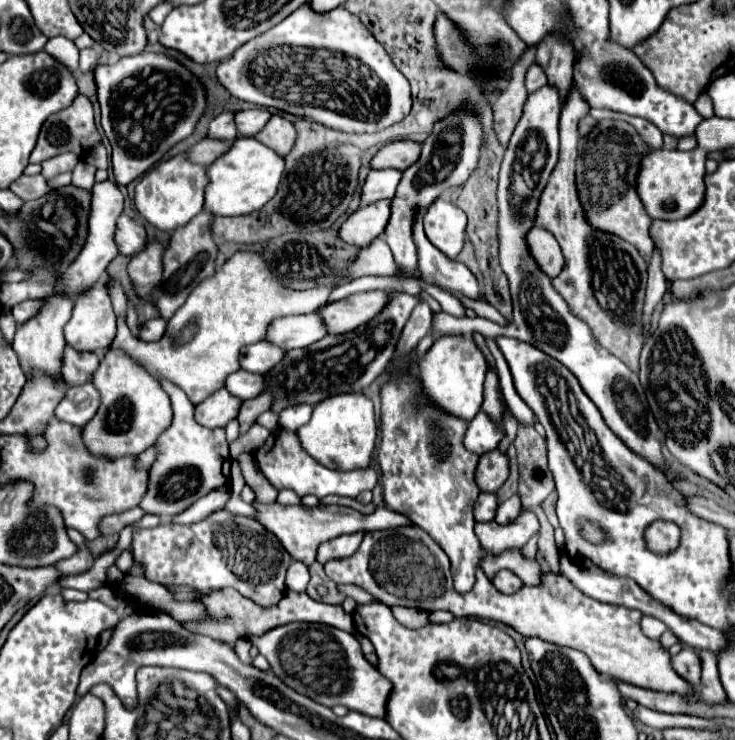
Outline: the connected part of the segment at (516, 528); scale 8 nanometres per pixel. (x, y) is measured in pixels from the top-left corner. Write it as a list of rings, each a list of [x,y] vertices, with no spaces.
[[[522,510],[522,514],[508,526],[500,526],[496,522],[476,524],[476,536],[486,552],[506,552],[522,548],[538,528],[538,518],[532,512]]]

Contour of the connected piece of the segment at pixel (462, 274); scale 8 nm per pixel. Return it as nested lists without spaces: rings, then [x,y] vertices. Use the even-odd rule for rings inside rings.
[[[416,210],[412,226],[412,238],[418,248],[418,270],[422,274],[422,280],[430,286],[442,286],[446,290],[460,292],[472,300],[484,300],[476,276],[462,262],[448,260],[448,256],[432,246],[432,242],[424,236],[422,214],[422,210]]]

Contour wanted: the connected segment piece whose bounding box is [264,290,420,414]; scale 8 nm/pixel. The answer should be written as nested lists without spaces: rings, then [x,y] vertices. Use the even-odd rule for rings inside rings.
[[[388,290],[388,304],[384,312],[374,316],[364,326],[348,334],[326,336],[324,340],[318,340],[308,348],[288,350],[284,360],[276,364],[276,368],[270,368],[264,374],[266,392],[270,392],[274,398],[270,410],[278,414],[288,406],[296,406],[296,404],[316,406],[318,402],[336,394],[362,392],[366,386],[374,382],[376,376],[384,372],[388,360],[392,358],[400,332],[418,302],[420,302],[418,296],[410,296],[408,292],[400,292],[400,290]]]

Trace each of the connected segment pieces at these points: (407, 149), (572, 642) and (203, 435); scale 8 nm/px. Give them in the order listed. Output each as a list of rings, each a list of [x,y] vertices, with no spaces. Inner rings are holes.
[[[394,140],[374,154],[374,158],[370,160],[370,166],[372,170],[394,168],[394,170],[404,172],[404,168],[414,164],[418,156],[420,156],[420,144],[410,142],[410,140]]]
[[[414,524],[400,526],[396,530],[392,528],[368,532],[360,548],[352,556],[328,560],[328,564],[324,564],[324,570],[326,576],[336,584],[356,584],[374,594],[386,606],[398,604],[426,612],[448,610],[456,618],[474,616],[504,622],[526,638],[536,636],[546,642],[584,652],[590,658],[592,666],[608,678],[622,680],[654,692],[676,692],[684,696],[684,700],[688,700],[690,704],[692,700],[700,698],[696,688],[672,668],[670,652],[658,640],[650,640],[642,634],[642,612],[616,604],[604,604],[590,596],[584,596],[564,576],[558,574],[544,574],[544,584],[524,586],[516,594],[506,596],[490,584],[484,572],[478,572],[474,590],[458,594],[452,588],[448,556],[426,532],[422,532]]]
[[[170,382],[160,384],[170,396],[174,416],[172,424],[160,434],[160,440],[156,440],[156,460],[150,468],[148,490],[140,502],[140,508],[156,516],[176,516],[190,508],[196,500],[230,482],[230,470],[226,470],[230,468],[230,452],[224,428],[210,430],[196,424],[192,418],[194,404],[186,398],[186,394]]]

